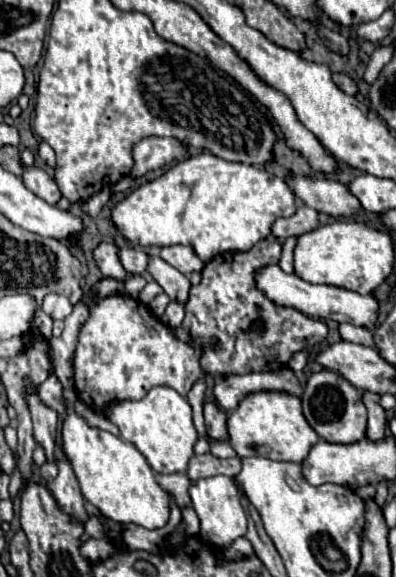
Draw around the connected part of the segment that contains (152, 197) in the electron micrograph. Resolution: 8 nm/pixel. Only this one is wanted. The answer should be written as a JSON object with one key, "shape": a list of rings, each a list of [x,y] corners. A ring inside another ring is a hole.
{"shape":[[[202,152],[188,160],[178,162],[156,180],[150,180],[132,190],[124,200],[112,208],[112,222],[120,234],[132,244],[140,246],[192,246],[202,262],[208,262],[216,254],[246,252],[258,240],[270,236],[270,226],[280,216],[290,216],[296,210],[294,192],[288,184],[258,166],[246,166],[238,162],[226,162],[218,156]]]}

